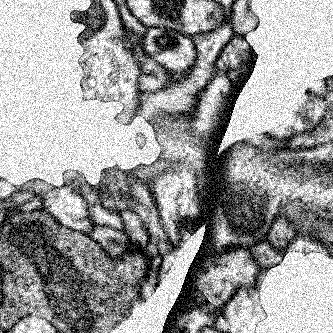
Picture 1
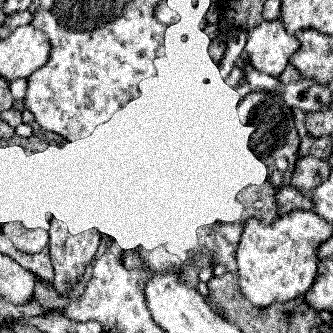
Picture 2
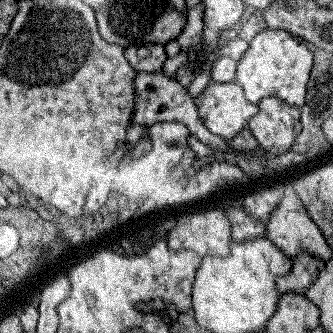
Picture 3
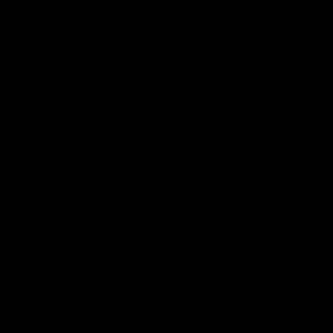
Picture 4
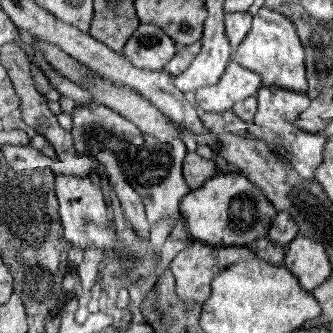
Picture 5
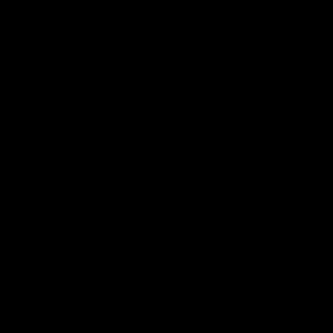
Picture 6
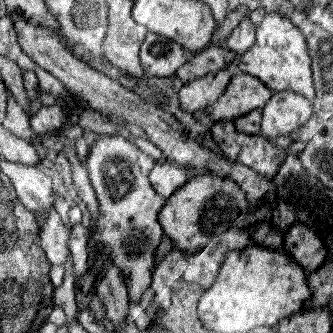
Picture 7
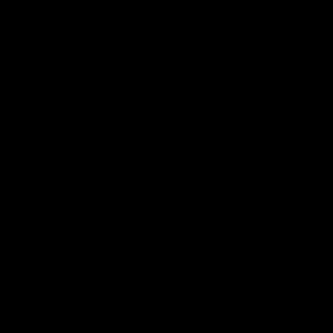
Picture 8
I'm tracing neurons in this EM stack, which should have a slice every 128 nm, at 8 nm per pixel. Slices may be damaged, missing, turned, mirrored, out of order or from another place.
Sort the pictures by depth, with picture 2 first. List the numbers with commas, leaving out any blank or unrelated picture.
2, 3, 1, 7, 5

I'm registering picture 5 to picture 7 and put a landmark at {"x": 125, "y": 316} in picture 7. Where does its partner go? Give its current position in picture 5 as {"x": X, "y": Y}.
{"x": 157, "y": 303}

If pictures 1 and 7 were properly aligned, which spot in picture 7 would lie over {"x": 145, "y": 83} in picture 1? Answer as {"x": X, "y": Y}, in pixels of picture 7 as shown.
{"x": 143, "y": 92}

